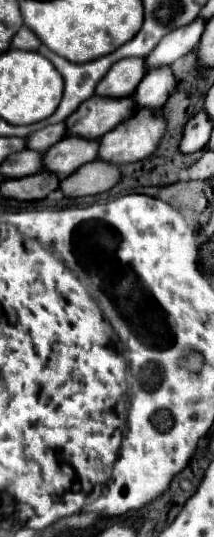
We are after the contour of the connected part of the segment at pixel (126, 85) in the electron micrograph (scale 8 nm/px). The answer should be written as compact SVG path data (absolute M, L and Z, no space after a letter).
M122 59L110 67L106 77L96 85L98 97L130 97L142 81L142 59Z

